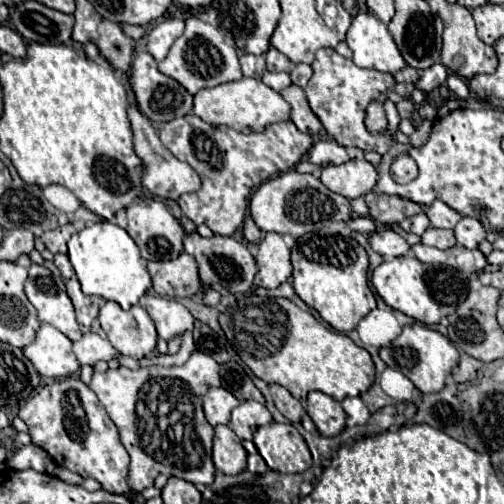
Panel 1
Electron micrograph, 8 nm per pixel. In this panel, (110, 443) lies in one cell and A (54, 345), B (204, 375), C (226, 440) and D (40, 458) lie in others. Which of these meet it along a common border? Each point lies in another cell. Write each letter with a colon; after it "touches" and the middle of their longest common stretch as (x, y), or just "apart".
A: touches (63, 378)
B: touches (125, 450)
C: apart
D: touches (45, 452)

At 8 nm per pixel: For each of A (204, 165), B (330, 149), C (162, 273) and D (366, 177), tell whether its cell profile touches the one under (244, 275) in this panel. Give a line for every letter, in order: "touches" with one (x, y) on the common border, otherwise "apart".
A: touches (225, 235)
B: apart
C: touches (196, 263)
D: apart

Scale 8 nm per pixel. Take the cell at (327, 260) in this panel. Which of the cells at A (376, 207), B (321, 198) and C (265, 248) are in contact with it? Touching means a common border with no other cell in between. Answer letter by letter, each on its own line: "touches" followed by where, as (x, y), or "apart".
A: apart
B: touches (308, 232)
C: touches (291, 263)

